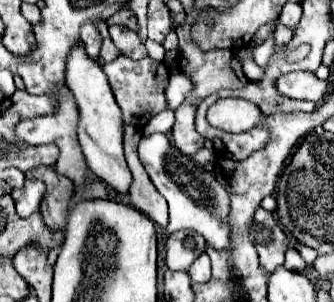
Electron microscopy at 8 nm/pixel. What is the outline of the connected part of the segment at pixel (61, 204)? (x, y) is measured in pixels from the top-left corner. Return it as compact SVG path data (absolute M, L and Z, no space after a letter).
M42 167L38 171L32 173L36 179L42 179L46 185L46 193L42 197L40 203L40 213L44 217L44 223L48 229L52 231L62 231L66 225L66 217L68 217L68 203L74 191L74 183L68 177L54 175L54 169L50 167Z

